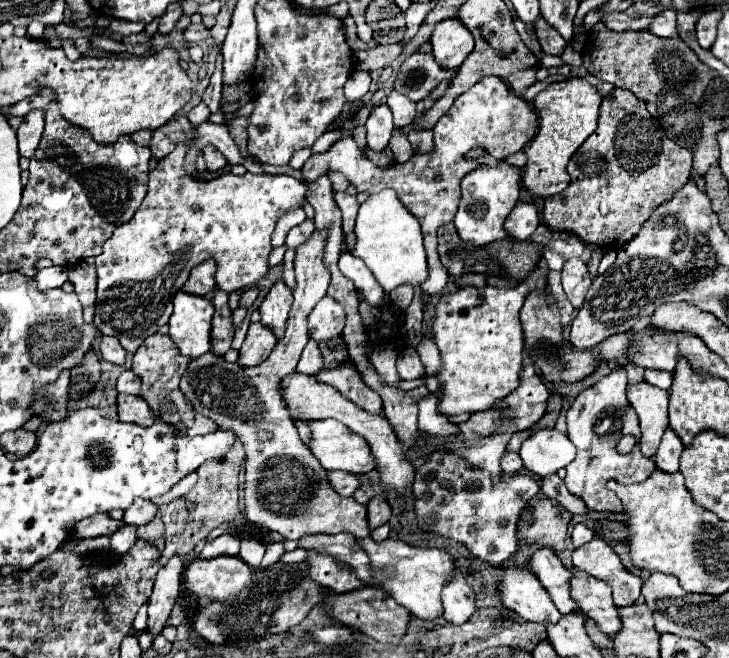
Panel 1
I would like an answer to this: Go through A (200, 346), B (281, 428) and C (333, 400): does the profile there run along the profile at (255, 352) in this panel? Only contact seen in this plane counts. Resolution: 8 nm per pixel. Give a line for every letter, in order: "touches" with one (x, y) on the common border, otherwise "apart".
A: apart
B: touches (260, 362)
C: apart

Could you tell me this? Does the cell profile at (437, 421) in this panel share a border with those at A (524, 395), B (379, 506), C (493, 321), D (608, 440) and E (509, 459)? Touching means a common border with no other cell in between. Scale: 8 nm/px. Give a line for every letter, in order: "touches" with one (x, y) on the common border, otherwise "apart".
A: touches (449, 436)
B: apart
C: touches (438, 412)
D: apart
E: apart

